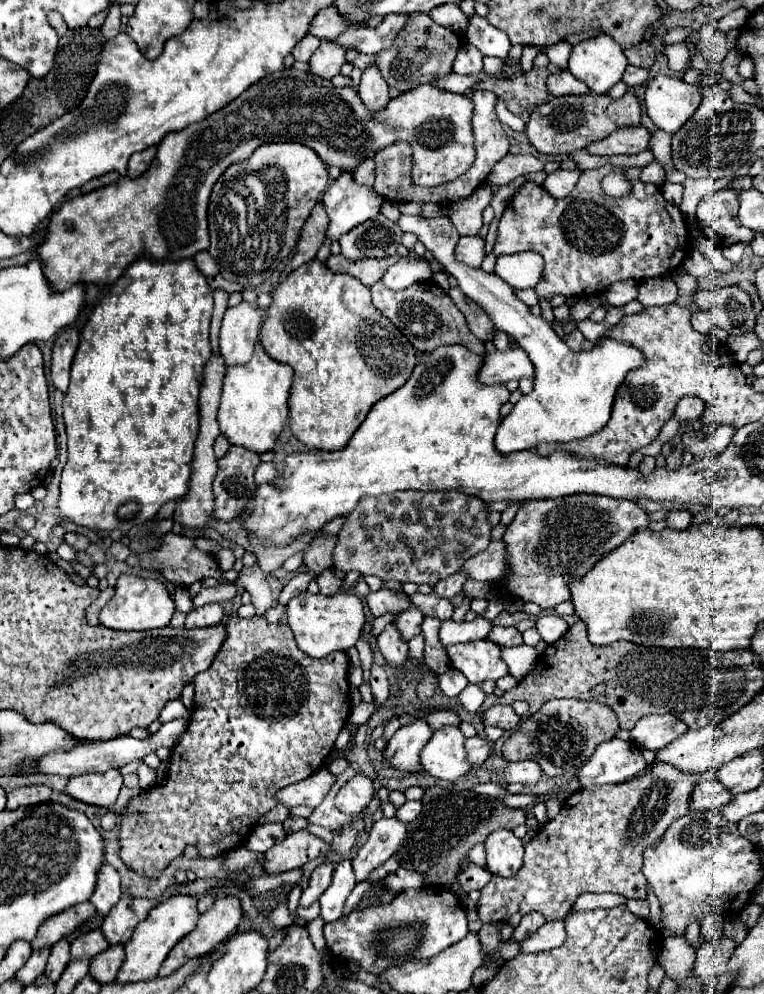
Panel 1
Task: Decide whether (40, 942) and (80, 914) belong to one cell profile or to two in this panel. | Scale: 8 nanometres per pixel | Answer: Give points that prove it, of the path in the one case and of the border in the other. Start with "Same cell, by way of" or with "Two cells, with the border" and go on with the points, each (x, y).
Same cell, by way of (75, 919)

